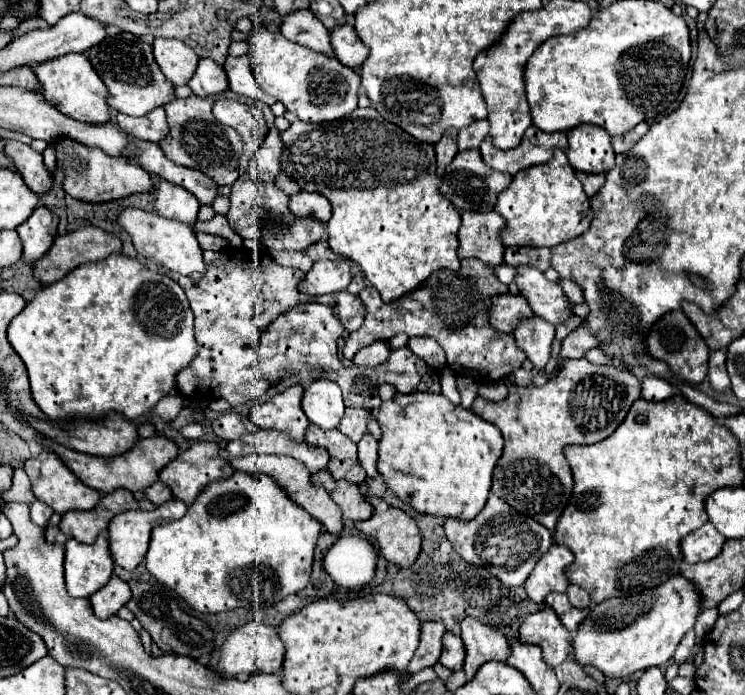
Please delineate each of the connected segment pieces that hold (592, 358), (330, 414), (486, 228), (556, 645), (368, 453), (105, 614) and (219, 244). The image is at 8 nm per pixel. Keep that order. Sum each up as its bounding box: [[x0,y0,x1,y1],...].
[[585,348,625,368],[301,380,345,428],[459,210,505,266],[519,606,571,668],[357,434,377,478],[89,576,131,618],[197,232,227,250]]

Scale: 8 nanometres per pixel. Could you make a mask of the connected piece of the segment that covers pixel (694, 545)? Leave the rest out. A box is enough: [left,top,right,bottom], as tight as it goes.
[681,522,725,564]

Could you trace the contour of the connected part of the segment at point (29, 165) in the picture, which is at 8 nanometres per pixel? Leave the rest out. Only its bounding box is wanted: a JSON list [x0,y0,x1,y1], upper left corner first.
[5,140,51,194]

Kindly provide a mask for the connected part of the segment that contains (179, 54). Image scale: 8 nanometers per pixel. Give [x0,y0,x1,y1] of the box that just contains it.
[153,38,199,86]

